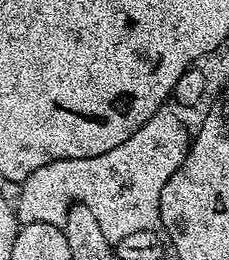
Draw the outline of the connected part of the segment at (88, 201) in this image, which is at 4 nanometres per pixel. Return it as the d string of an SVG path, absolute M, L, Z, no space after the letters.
M162 110L139 126L123 146L115 146L91 158L58 160L39 166L35 174L20 181L22 194L16 210L18 225L35 222L64 225L69 205L74 203L87 206L87 210L95 214L103 235L110 242L127 238L138 230L158 231L162 227L159 198L163 186L167 186L167 178L179 170L189 153L190 143L191 132L185 129L184 122L175 113Z

